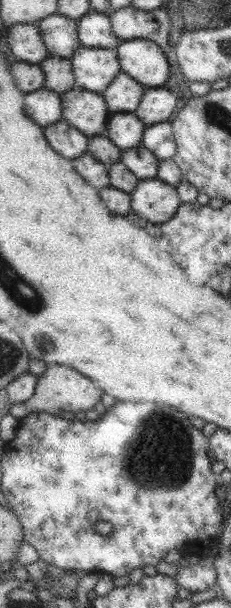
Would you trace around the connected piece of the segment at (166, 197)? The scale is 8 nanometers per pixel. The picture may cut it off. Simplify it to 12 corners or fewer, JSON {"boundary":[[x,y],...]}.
{"boundary":[[137,179],[133,214],[154,224],[170,220],[181,203],[175,187]]}

